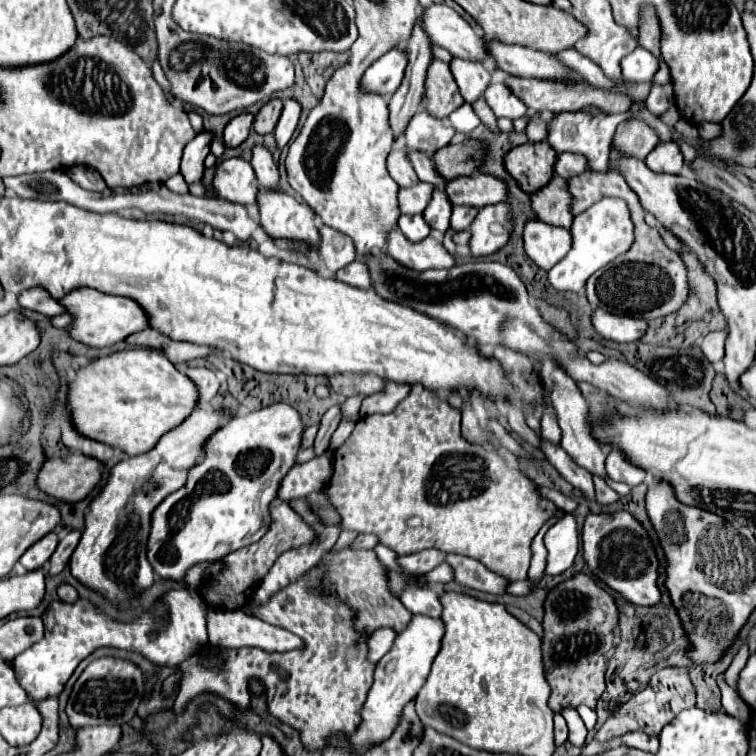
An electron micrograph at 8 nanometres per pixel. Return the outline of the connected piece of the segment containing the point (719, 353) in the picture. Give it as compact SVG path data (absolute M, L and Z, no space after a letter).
M714 331L714 333L708 333L708 337L702 339L700 343L700 349L704 353L704 357L710 361L710 363L716 363L724 357L724 341L726 341L726 331Z

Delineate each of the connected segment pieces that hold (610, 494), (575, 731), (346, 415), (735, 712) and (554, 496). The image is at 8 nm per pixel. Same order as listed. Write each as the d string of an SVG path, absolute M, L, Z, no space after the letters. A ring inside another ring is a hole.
M594 477L594 481L596 481L596 499L600 505L614 505L620 501L620 495L614 489L610 489L606 481L602 481L600 477Z
M570 707L564 709L562 715L564 715L564 719L566 719L566 723L568 723L568 729L570 729L568 741L570 741L572 745L580 745L580 747L582 747L585 743L585 725L582 718L576 713L576 709L570 709Z
M362 397L346 399L342 403L342 419L354 419L354 423L356 423L360 419L360 403L362 403Z
M724 673L717 677L717 683L721 691L721 704L726 713L736 717L742 723L747 723L750 709L739 694L724 681Z
M538 487L538 493L542 499L548 499L552 501L558 508L564 510L565 512L573 512L577 508L577 503L556 489L548 489L548 487Z

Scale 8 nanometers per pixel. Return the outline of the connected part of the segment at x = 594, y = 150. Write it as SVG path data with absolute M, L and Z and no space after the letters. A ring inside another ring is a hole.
M641 109L635 113L627 111L621 114L611 115L586 115L586 113L558 113L554 115L554 119L550 119L550 135L548 135L548 143L552 145L552 149L556 153L578 153L582 157L588 159L588 169L596 171L596 173L604 173L604 169L608 169L608 145L604 139L612 139L616 125L628 119L642 119L652 127L660 142L668 142L671 140L669 127L664 124L658 117L652 115L648 109Z

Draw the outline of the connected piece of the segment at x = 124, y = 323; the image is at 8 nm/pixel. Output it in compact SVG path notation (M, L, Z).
M80 287L68 293L64 299L60 299L60 303L68 309L68 313L74 315L70 335L90 347L110 347L118 341L124 341L132 333L138 333L150 327L148 313L130 297L108 295L108 293L90 289L90 287Z

